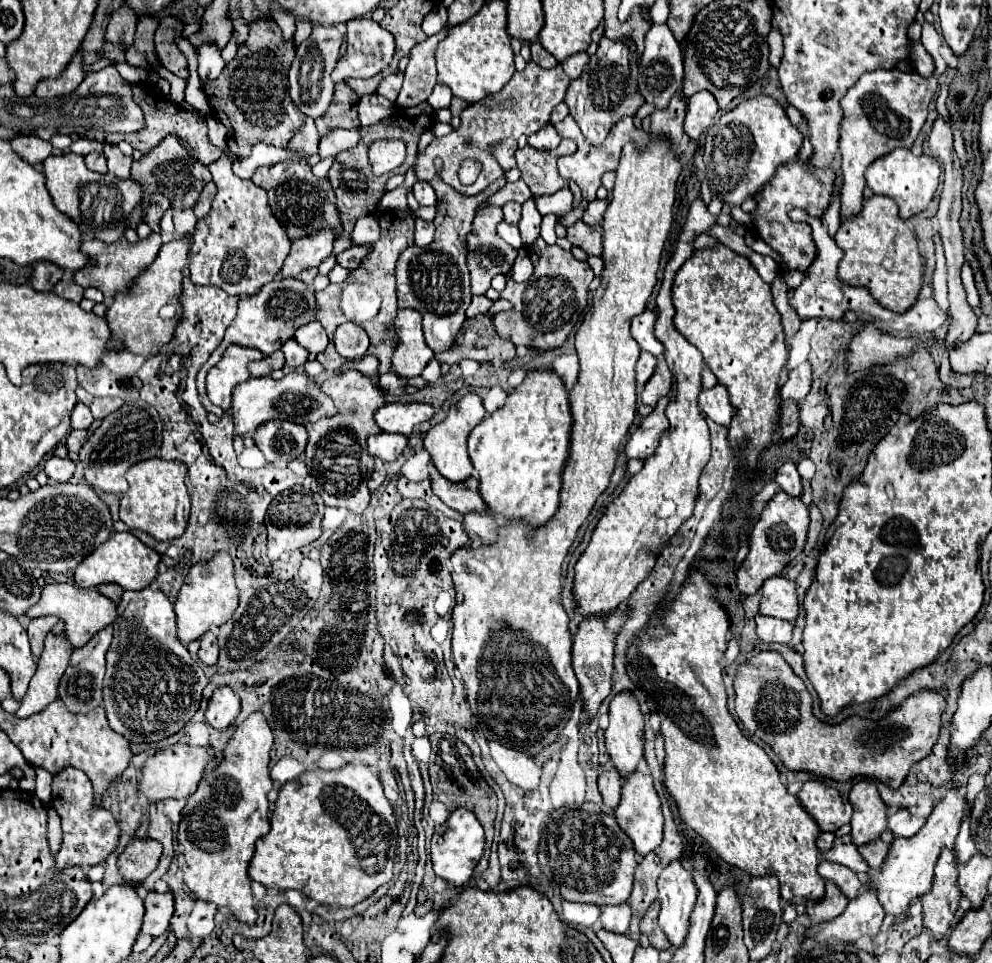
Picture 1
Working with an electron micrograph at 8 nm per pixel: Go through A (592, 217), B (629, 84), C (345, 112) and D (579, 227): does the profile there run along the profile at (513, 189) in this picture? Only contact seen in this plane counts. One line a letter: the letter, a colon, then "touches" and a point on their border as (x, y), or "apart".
A: apart
B: apart
C: apart
D: apart

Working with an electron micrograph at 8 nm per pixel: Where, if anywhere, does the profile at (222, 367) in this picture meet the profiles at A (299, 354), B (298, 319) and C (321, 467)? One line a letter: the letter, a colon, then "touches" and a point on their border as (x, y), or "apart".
A: apart
B: touches (238, 345)
C: apart

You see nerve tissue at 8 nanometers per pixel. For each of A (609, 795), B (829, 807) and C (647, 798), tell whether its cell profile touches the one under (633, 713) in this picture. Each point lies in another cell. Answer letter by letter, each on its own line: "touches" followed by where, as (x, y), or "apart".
A: touches (618, 773)
B: apart
C: touches (630, 775)

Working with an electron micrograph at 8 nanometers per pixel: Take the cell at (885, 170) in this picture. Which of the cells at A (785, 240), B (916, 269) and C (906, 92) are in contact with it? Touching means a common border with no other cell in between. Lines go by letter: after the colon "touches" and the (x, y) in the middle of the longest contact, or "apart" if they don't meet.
A: apart
B: touches (895, 204)
C: touches (881, 157)

